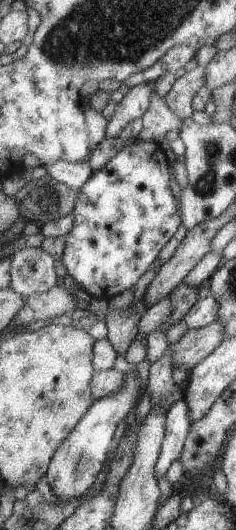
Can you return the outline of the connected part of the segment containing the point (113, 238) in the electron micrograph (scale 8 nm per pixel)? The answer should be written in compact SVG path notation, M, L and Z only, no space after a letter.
M138 138L125 143L121 151L102 168L94 171L92 178L82 186L74 209L76 224L66 236L63 266L74 281L93 298L109 302L134 288L138 280L158 260L160 252L176 236L183 225L180 200L174 198L170 180L174 178L168 164L168 156L160 143L146 142Z

